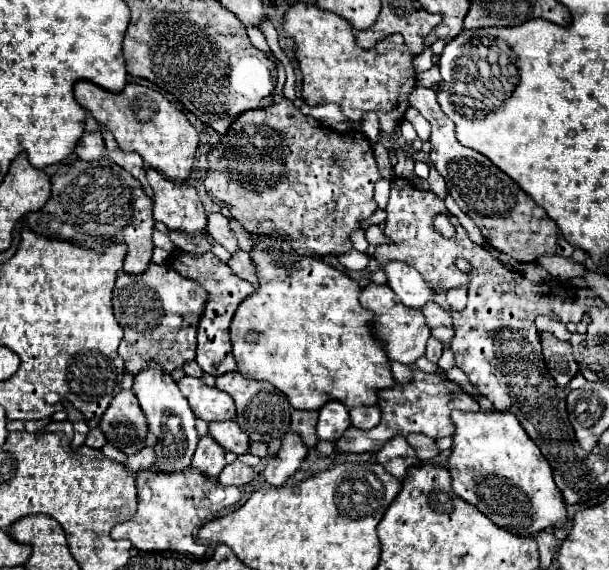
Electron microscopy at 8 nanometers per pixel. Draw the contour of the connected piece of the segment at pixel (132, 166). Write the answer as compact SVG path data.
M101 129L101 133L103 133L103 139L105 139L107 157L109 157L113 163L117 163L119 167L123 167L125 171L129 171L135 179L139 179L141 185L143 185L143 189L145 189L145 193L147 193L149 197L153 197L153 189L151 189L149 183L147 183L147 177L145 177L145 165L143 165L141 155L133 155L133 153L121 151L121 149L117 147L113 135L111 135L107 129Z

